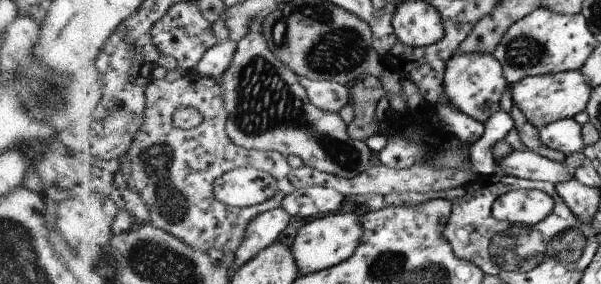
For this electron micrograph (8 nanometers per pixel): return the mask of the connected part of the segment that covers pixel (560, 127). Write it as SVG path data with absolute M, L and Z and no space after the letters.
M574 118L559 119L538 130L543 145L561 151L566 157L585 147L582 126Z

